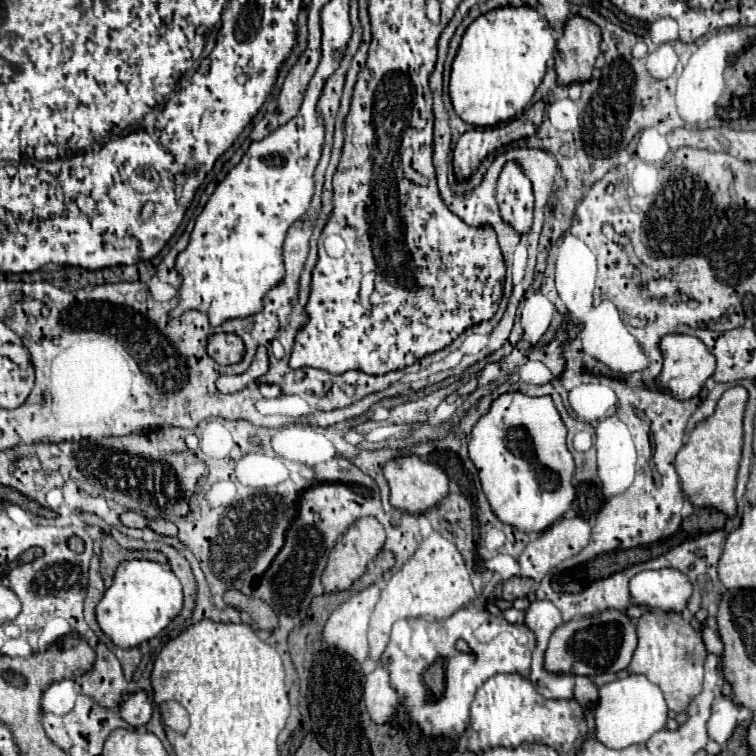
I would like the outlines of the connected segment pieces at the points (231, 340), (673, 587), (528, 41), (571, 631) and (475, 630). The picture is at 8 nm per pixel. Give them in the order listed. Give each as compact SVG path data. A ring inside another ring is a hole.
M212 333L212 335L208 335L206 351L220 365L230 365L230 363L238 363L242 359L244 343L234 333Z
M672 567L642 571L630 581L632 603L680 613L692 595L690 579Z
M500 7L480 15L466 29L452 63L450 99L454 111L466 123L478 127L514 119L532 101L554 49L552 29L534 7Z
M606 609L598 615L584 617L580 621L568 621L560 625L548 643L544 655L544 667L554 673L572 673L596 677L604 673L618 673L628 667L638 645L636 625L624 609Z
M460 609L454 615L440 621L426 619L402 619L396 621L390 633L388 647L382 655L382 667L390 673L390 683L402 697L406 715L428 737L446 735L458 739L470 723L470 703L478 685L496 673L530 675L530 631L526 625L512 625L504 617L490 615L488 611ZM464 639L470 645L470 653L460 653L456 641ZM436 661L444 663L446 689L440 699L426 697L422 689L422 671Z

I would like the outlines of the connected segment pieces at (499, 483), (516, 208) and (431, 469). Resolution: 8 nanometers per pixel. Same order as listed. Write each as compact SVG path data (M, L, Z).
M520 391L504 393L496 397L486 415L478 419L468 441L470 459L478 469L482 491L490 501L494 515L524 533L540 533L544 527L552 525L560 515L564 515L574 499L572 475L574 461L566 449L566 427L548 395L528 397Z
M508 161L498 177L496 199L500 205L502 219L508 221L518 233L526 233L532 225L532 183L524 169L516 161Z
M404 455L404 457L390 459L382 471L384 471L384 477L390 487L390 503L396 509L402 509L408 513L424 513L426 509L434 507L448 493L446 473L438 465L424 461L416 455Z

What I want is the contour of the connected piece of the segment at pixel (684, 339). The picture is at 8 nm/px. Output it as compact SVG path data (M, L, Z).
M664 335L660 339L660 351L664 357L664 365L660 375L648 385L650 389L662 389L668 391L674 399L692 399L700 393L704 387L704 381L712 377L716 369L716 357L710 353L710 349L692 335Z

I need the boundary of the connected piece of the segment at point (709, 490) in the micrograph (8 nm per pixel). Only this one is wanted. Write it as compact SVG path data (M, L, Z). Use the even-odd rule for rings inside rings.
M730 387L718 401L716 411L698 423L688 443L676 455L676 471L682 483L682 493L694 507L714 507L728 517L736 515L736 473L742 455L742 417L748 393L744 387Z

